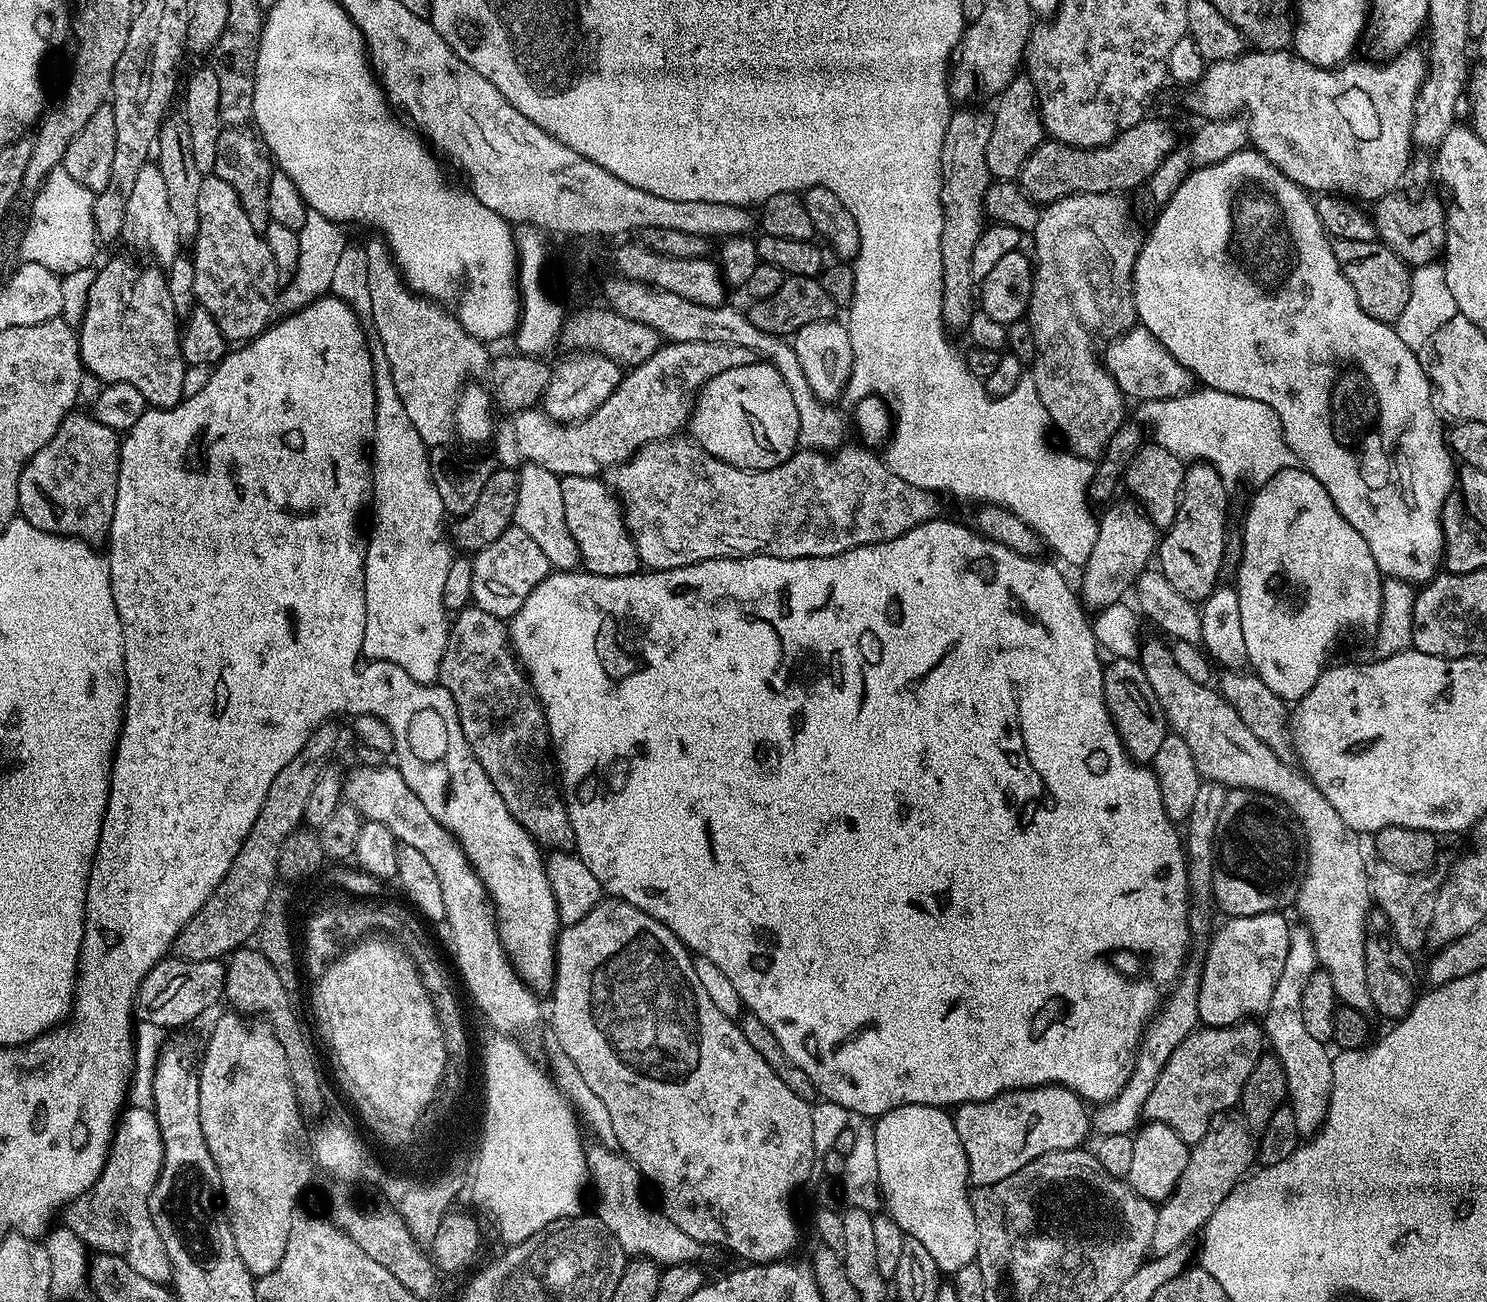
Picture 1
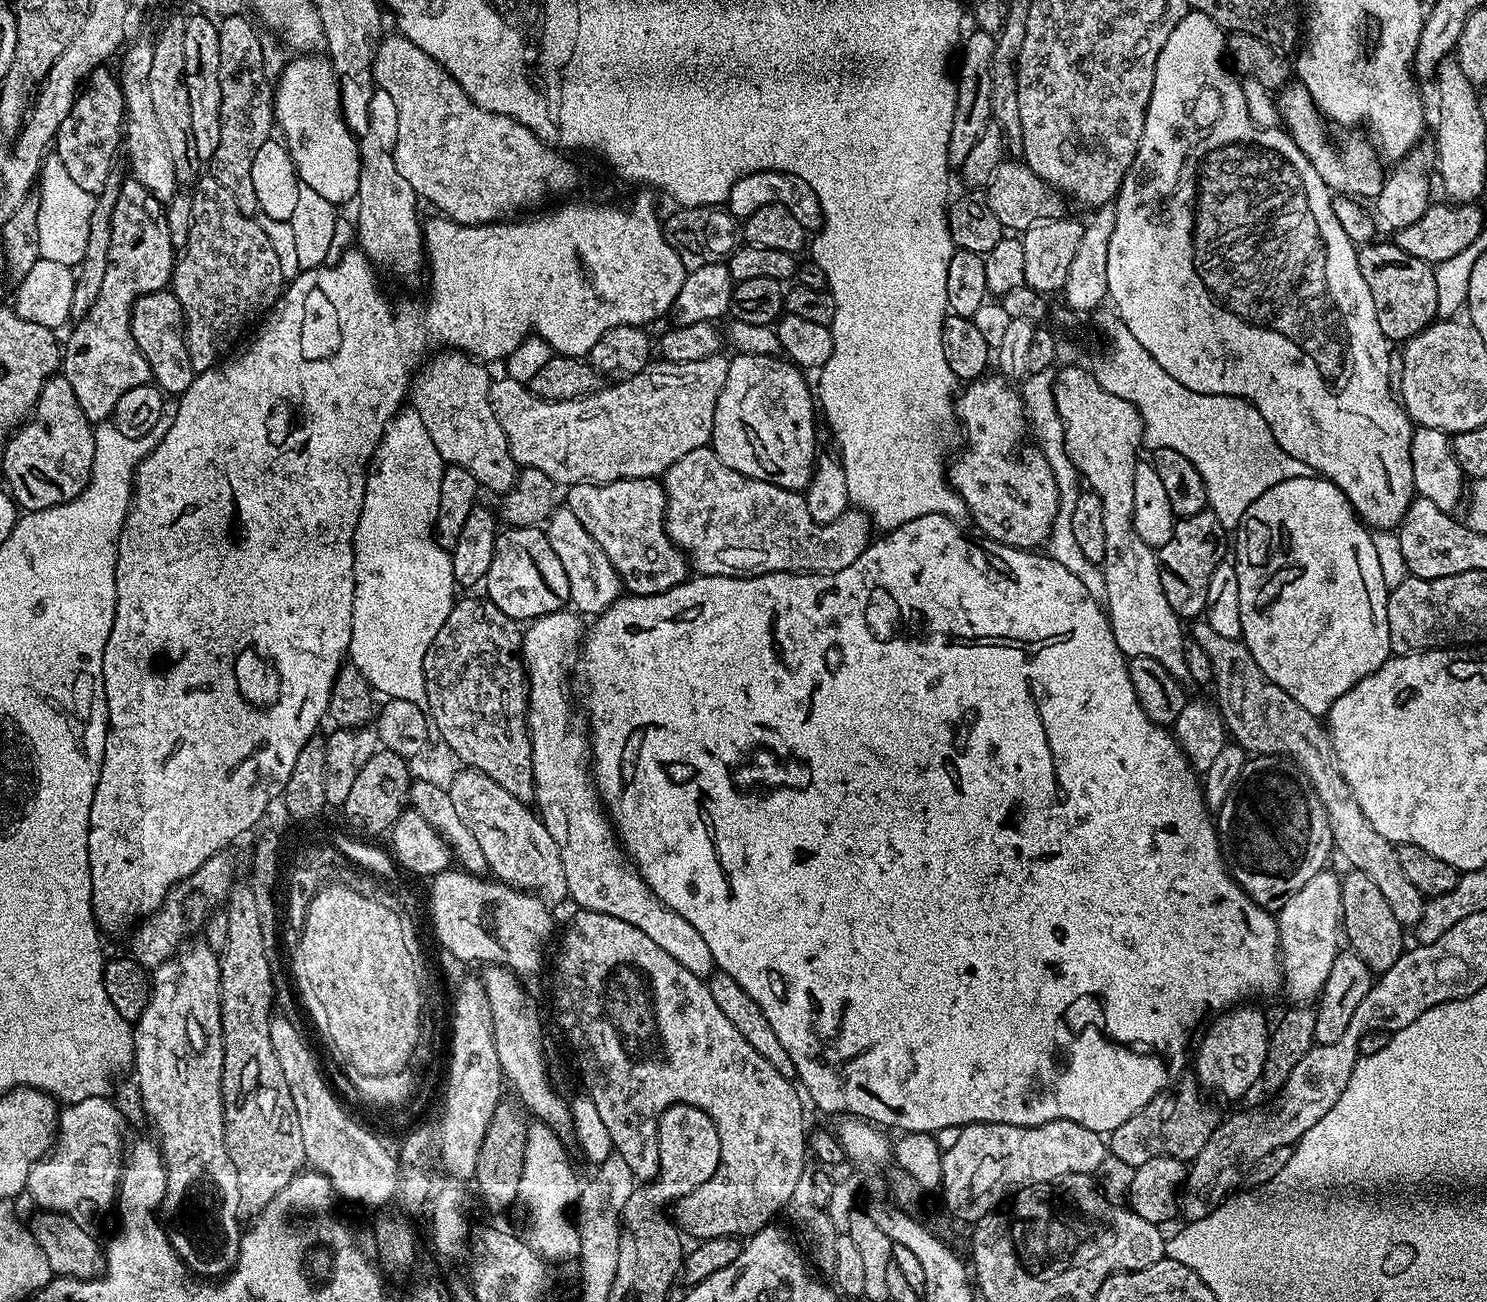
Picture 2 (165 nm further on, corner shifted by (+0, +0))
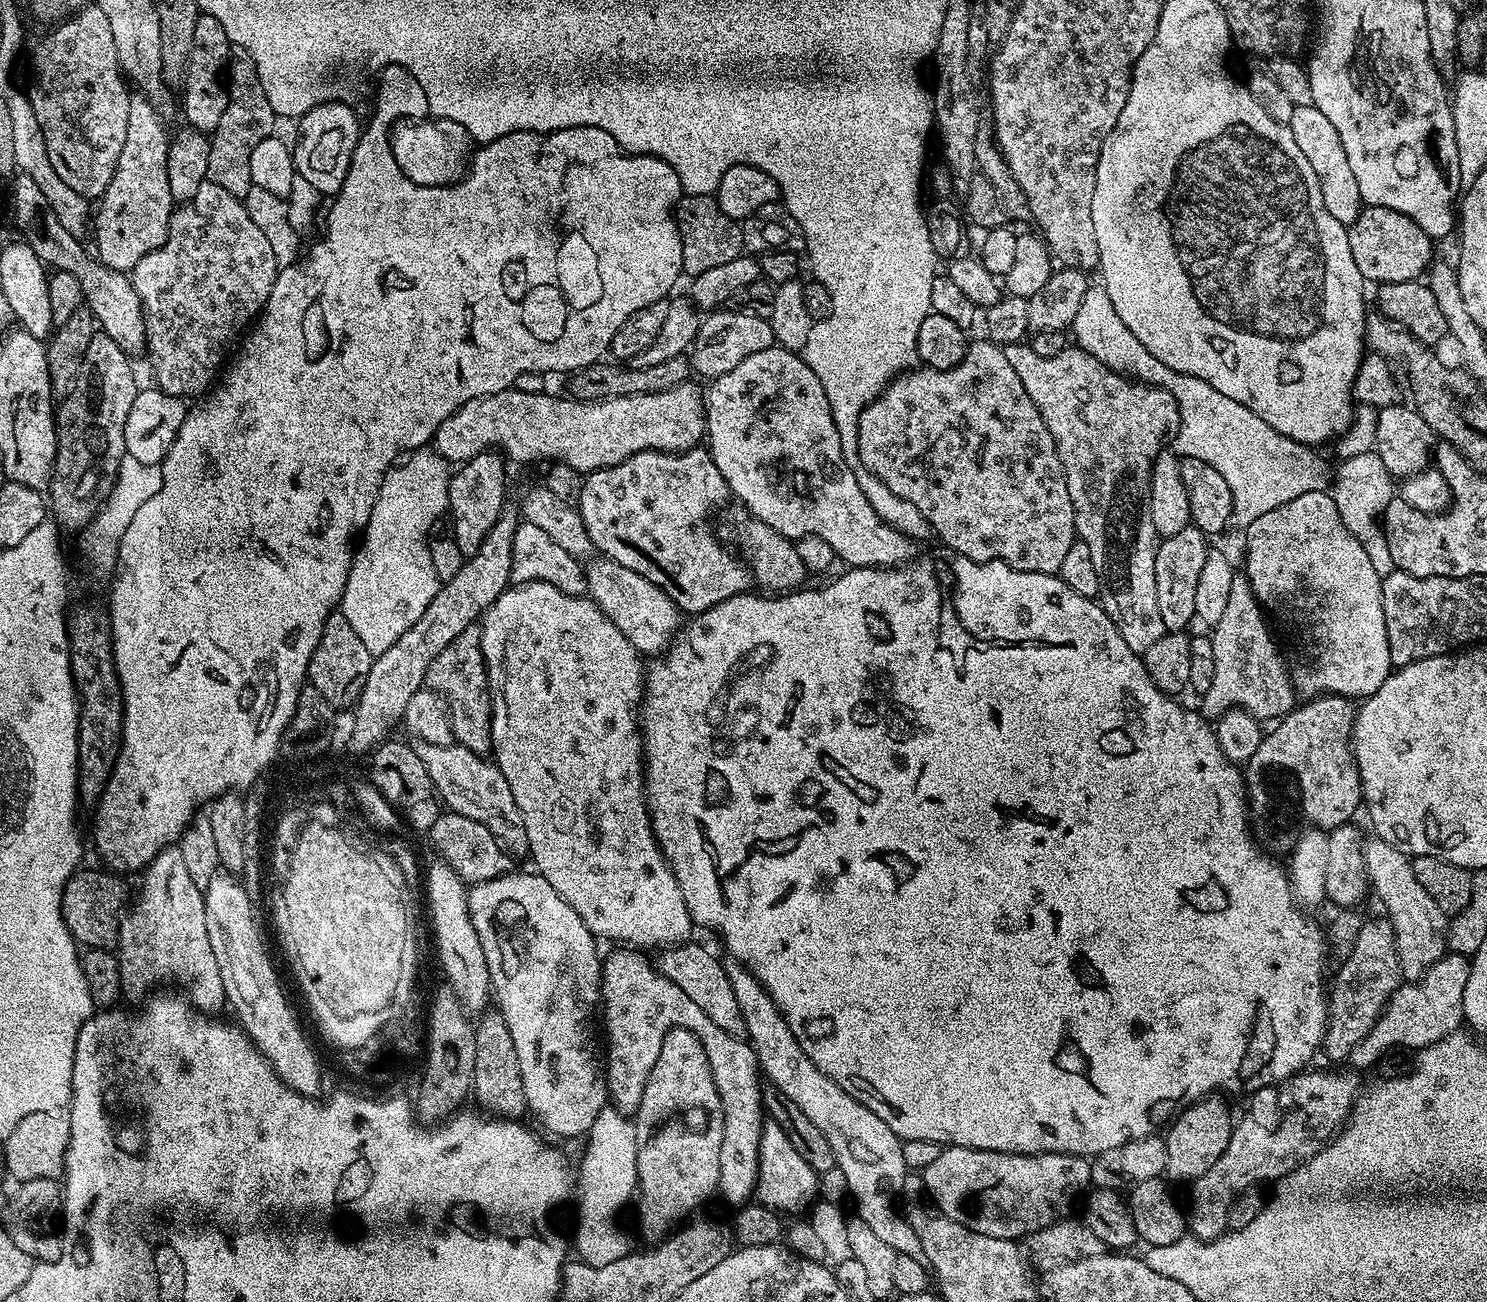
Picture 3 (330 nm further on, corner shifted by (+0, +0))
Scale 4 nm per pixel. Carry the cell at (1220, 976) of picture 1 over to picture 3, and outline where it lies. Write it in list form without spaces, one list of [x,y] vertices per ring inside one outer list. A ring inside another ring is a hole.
[[[1216,1094],[1205,1096],[1196,1103],[1188,1105],[1171,1121],[1164,1145],[1166,1172],[1173,1181],[1174,1179],[1185,1180],[1185,1182],[1197,1180],[1199,1176],[1206,1174],[1206,1170],[1210,1170],[1210,1166],[1214,1166],[1214,1162],[1218,1162],[1218,1158],[1222,1158],[1222,1150],[1226,1150],[1226,1145],[1230,1142],[1234,1116],[1228,1113],[1227,1102],[1219,1100],[1220,1098]]]

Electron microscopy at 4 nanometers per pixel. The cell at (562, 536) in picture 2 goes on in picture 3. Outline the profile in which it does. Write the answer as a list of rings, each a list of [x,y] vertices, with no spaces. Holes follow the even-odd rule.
[[[596,558],[592,565],[587,565],[586,571],[587,595],[599,606],[602,614],[606,614],[606,618],[610,618],[610,622],[614,622],[614,626],[618,626],[618,630],[630,638],[637,652],[648,658],[656,658],[673,643],[682,627],[682,613],[662,589],[654,586],[654,582],[607,558]]]

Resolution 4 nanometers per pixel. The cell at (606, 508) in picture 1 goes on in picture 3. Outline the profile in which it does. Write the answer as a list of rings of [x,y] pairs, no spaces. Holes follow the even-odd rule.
[[[697,446],[682,453],[639,452],[633,456],[627,456],[625,460],[618,462],[614,466],[599,468],[597,472],[587,473],[584,477],[582,498],[578,505],[578,511],[582,522],[586,526],[586,534],[592,540],[592,547],[601,557],[626,566],[626,570],[634,570],[634,574],[642,574],[642,578],[654,582],[654,586],[662,589],[662,591],[680,607],[681,613],[695,614],[710,610],[710,606],[718,606],[718,602],[726,602],[726,598],[734,598],[738,594],[749,591],[750,588],[750,573],[747,564],[740,559],[739,555],[733,554],[731,551],[728,553],[727,550],[724,549],[725,541],[723,539],[720,541],[719,538],[716,537],[715,530],[712,529],[712,511],[714,511],[724,499],[729,499],[729,496],[728,483],[722,478],[718,466],[714,466],[711,452],[708,451],[707,447]]]

